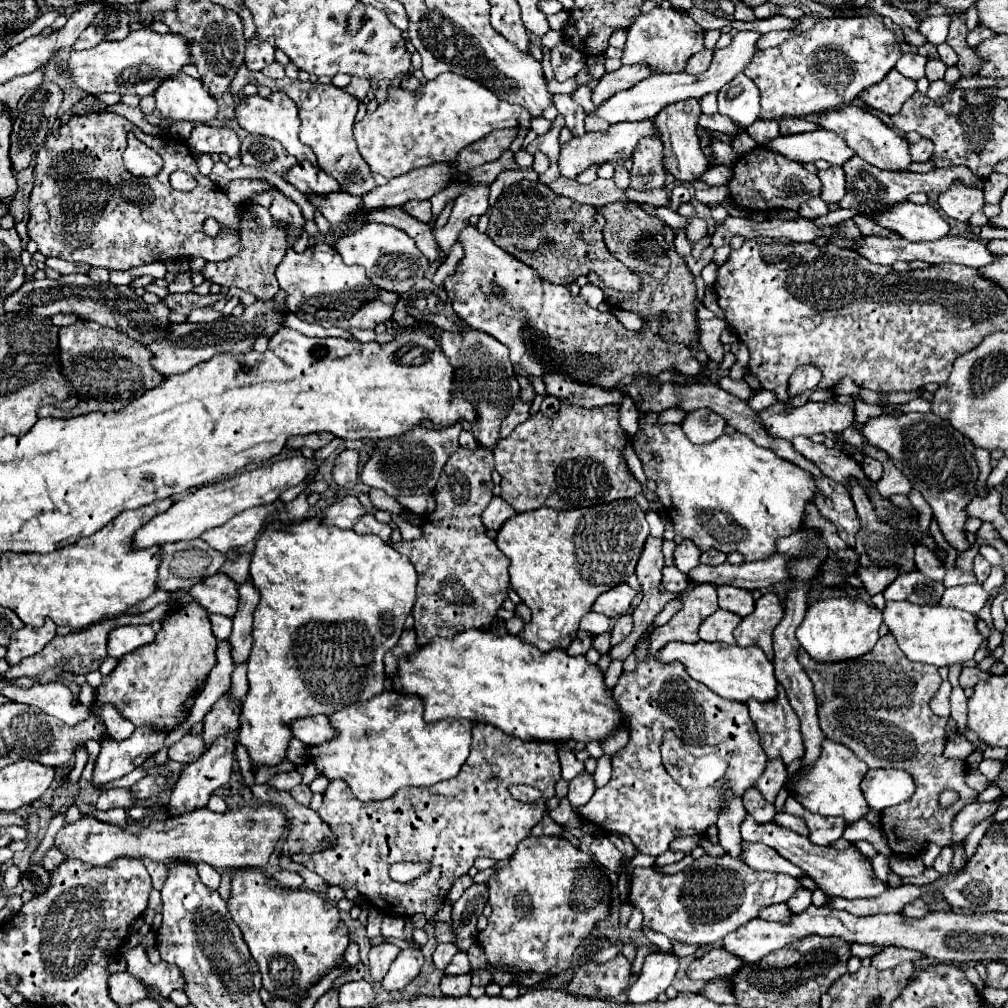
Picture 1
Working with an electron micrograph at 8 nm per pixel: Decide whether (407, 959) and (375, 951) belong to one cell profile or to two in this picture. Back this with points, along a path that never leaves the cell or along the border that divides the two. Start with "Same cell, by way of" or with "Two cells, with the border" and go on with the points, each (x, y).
Two cells, with the border (380, 983), (401, 950)

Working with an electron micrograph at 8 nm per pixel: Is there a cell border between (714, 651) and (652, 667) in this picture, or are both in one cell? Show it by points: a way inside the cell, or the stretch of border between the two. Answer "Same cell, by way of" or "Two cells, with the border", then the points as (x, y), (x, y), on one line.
Two cells, with the border (670, 643), (663, 650), (660, 650), (658, 660), (661, 660), (665, 663), (680, 661), (686, 667), (688, 674), (692, 677)

